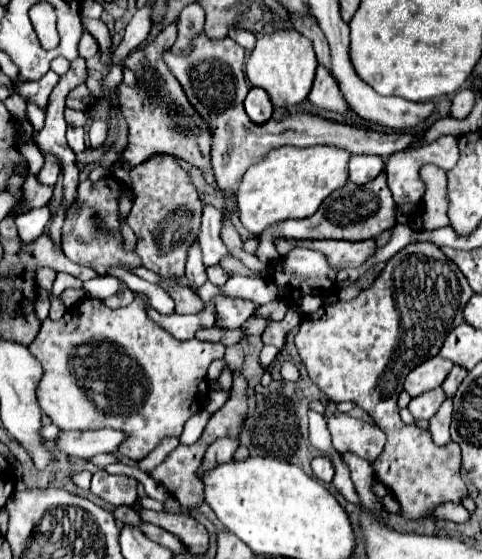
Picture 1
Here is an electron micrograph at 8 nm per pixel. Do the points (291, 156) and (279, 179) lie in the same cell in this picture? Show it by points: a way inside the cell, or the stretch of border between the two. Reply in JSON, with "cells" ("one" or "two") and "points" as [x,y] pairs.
{"cells":"one","points":[[281,167]]}

